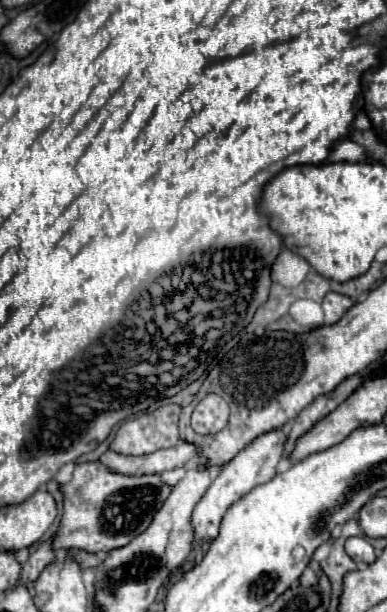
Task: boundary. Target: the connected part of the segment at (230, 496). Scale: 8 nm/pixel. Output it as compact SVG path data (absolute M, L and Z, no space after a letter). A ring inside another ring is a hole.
M284 429L270 431L262 437L258 437L256 441L252 441L226 467L222 467L220 475L210 483L204 497L194 507L194 517L190 521L194 525L194 541L212 541L214 537L218 537L220 521L222 521L226 509L230 505L234 505L234 501L238 501L238 497L244 497L246 493L250 493L250 489L270 481L274 475L290 467L289 461L284 459L284 441L286 441Z

